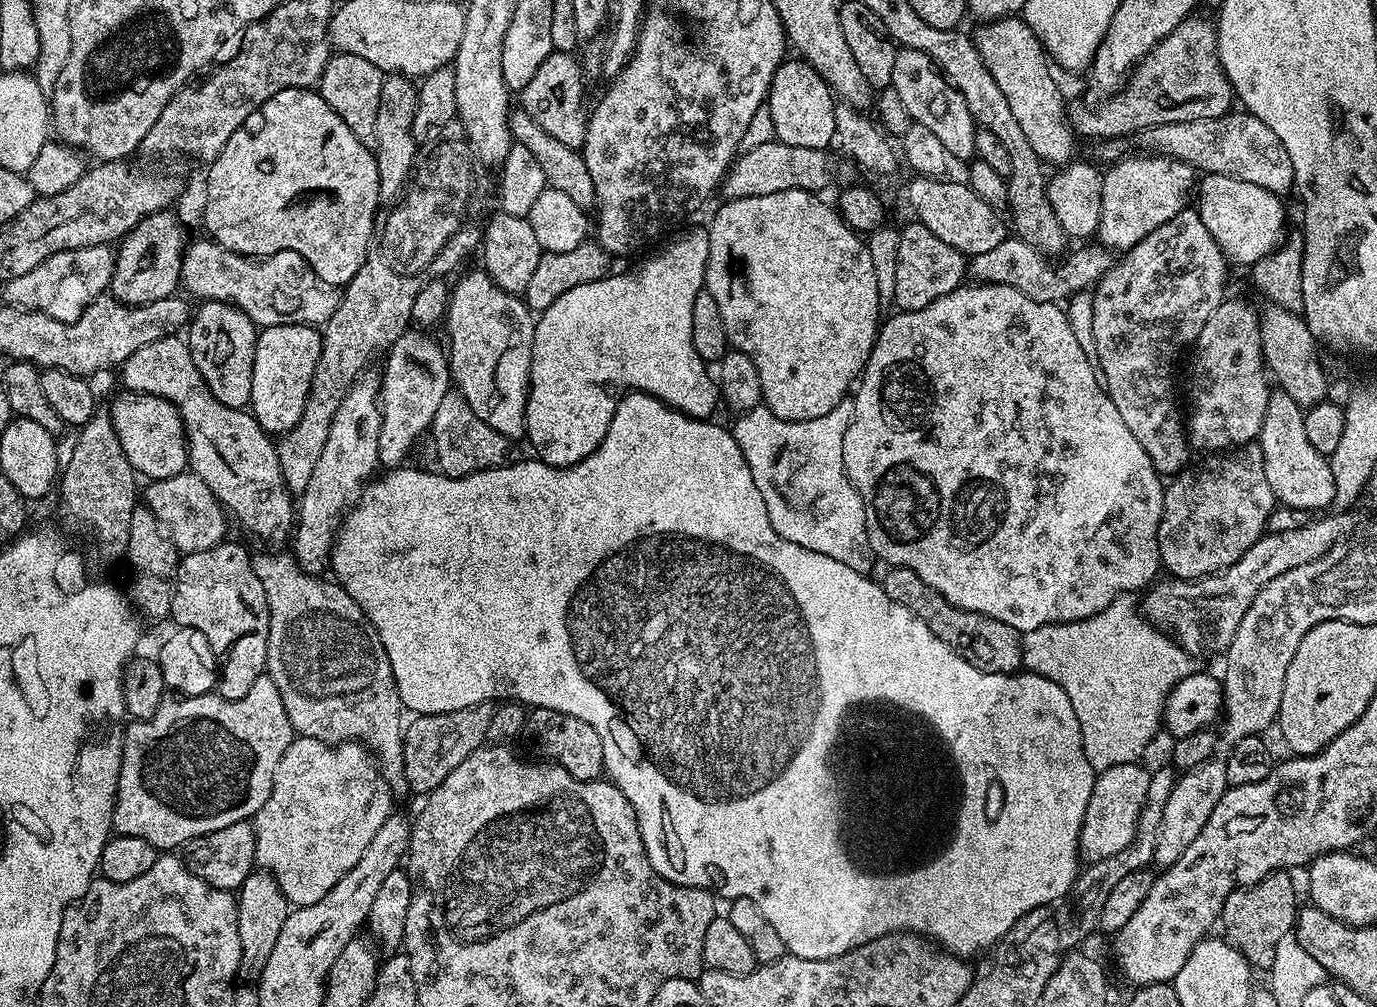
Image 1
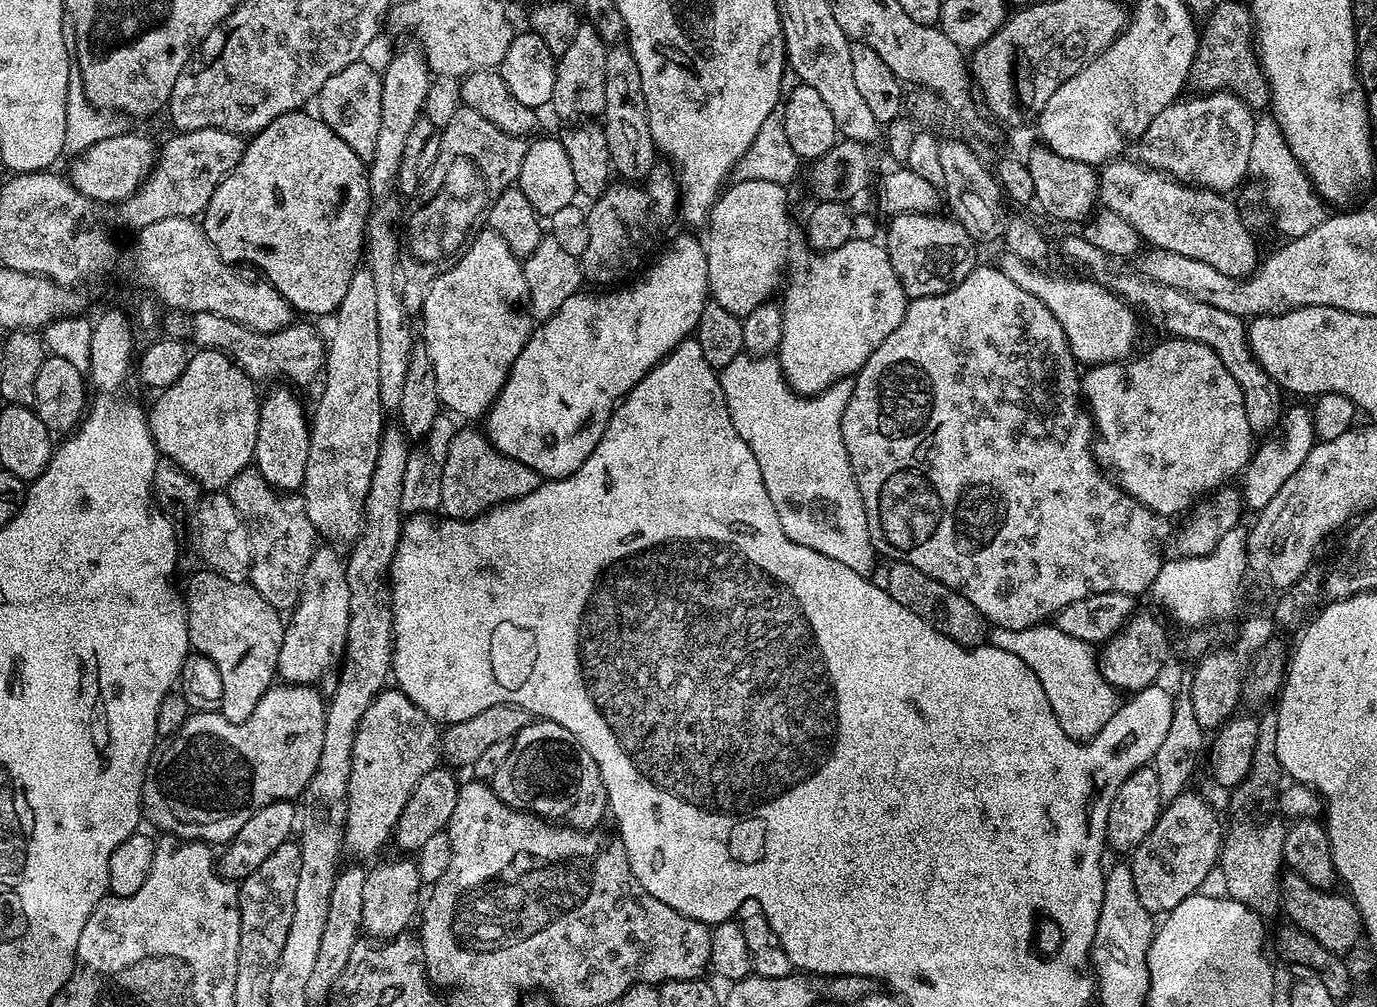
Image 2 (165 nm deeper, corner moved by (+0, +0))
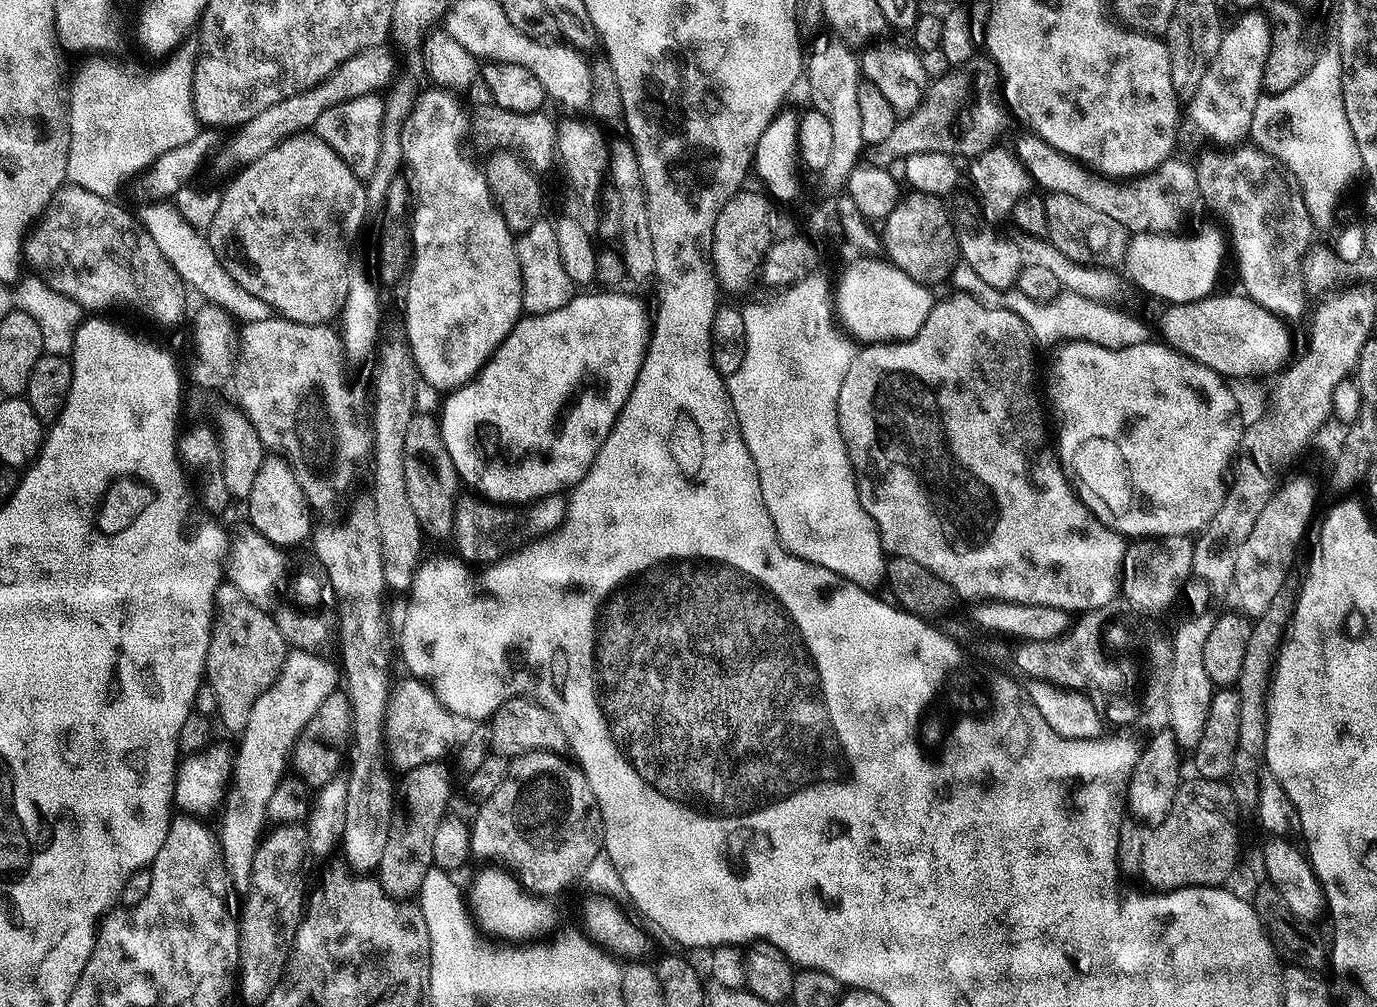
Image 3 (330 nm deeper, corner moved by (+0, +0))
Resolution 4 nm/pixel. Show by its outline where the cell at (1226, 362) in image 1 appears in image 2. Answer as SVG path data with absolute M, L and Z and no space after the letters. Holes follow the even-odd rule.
M1164 338L1161 344L1156 344L1149 350L1148 356L1140 356L1133 364L1131 362L1117 362L1109 364L1098 364L1089 367L1082 376L1082 396L1090 409L1090 415L1098 440L1104 443L1104 456L1116 467L1118 483L1129 496L1133 496L1139 504L1155 512L1161 518L1172 516L1175 512L1184 514L1191 509L1192 505L1201 498L1213 493L1217 488L1227 485L1231 476L1239 477L1244 469L1248 467L1248 461L1252 459L1254 451L1254 433L1250 422L1246 422L1246 406L1244 395L1238 386L1238 382L1226 370L1226 366L1218 358L1218 354L1205 344L1199 344L1193 340L1177 340L1175 338Z

